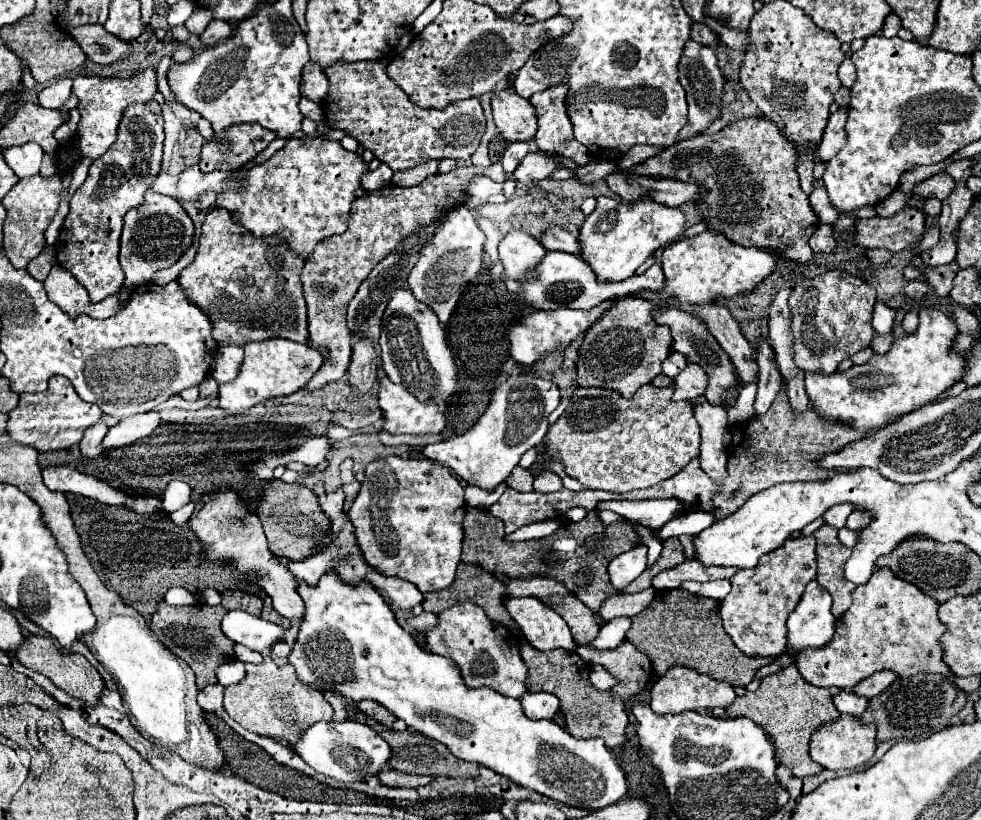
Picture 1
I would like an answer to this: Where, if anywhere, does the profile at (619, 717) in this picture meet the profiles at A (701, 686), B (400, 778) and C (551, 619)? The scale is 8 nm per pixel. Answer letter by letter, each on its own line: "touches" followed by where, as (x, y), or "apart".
A: apart
B: apart
C: touches (549, 649)

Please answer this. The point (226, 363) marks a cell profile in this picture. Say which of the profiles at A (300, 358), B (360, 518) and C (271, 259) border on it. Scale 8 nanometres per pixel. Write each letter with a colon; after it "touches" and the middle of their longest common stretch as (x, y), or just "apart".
A: touches (238, 368)
B: apart
C: touches (230, 346)

